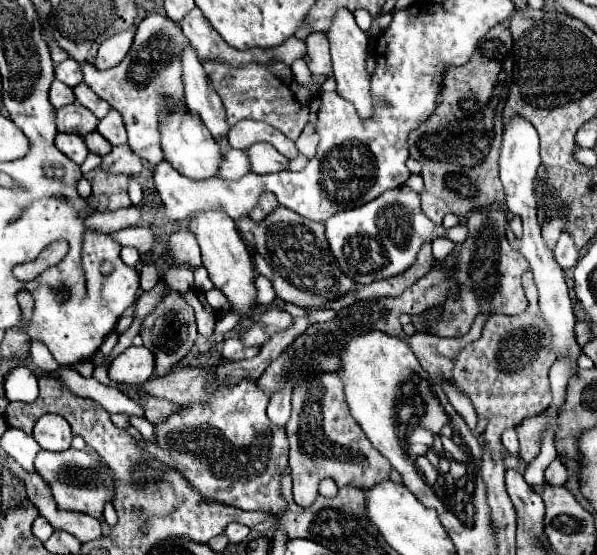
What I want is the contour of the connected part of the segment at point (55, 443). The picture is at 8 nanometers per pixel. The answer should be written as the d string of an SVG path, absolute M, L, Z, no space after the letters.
M45 414L37 420L35 430L33 430L33 438L37 440L37 444L43 450L61 452L71 446L73 434L71 434L71 428L63 416Z

